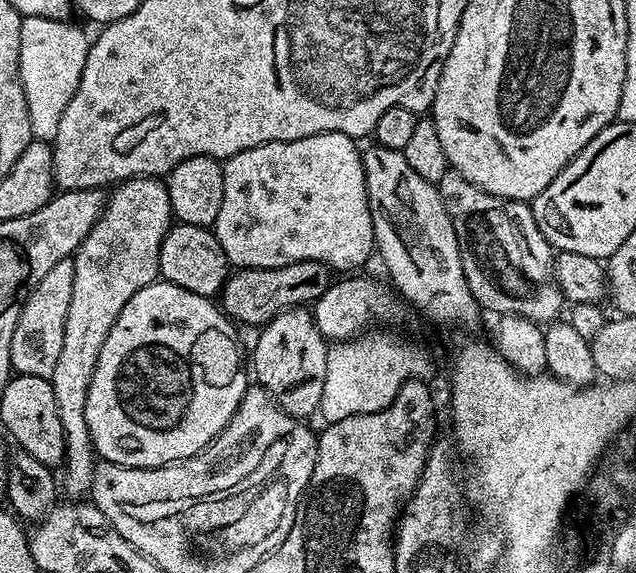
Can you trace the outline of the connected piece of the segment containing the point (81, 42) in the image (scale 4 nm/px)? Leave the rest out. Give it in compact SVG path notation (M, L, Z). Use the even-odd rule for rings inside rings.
M25 16L20 22L20 81L26 94L32 135L45 142L55 140L62 110L74 98L74 90L78 90L82 78L82 66L86 66L90 36L72 23L33 16Z

